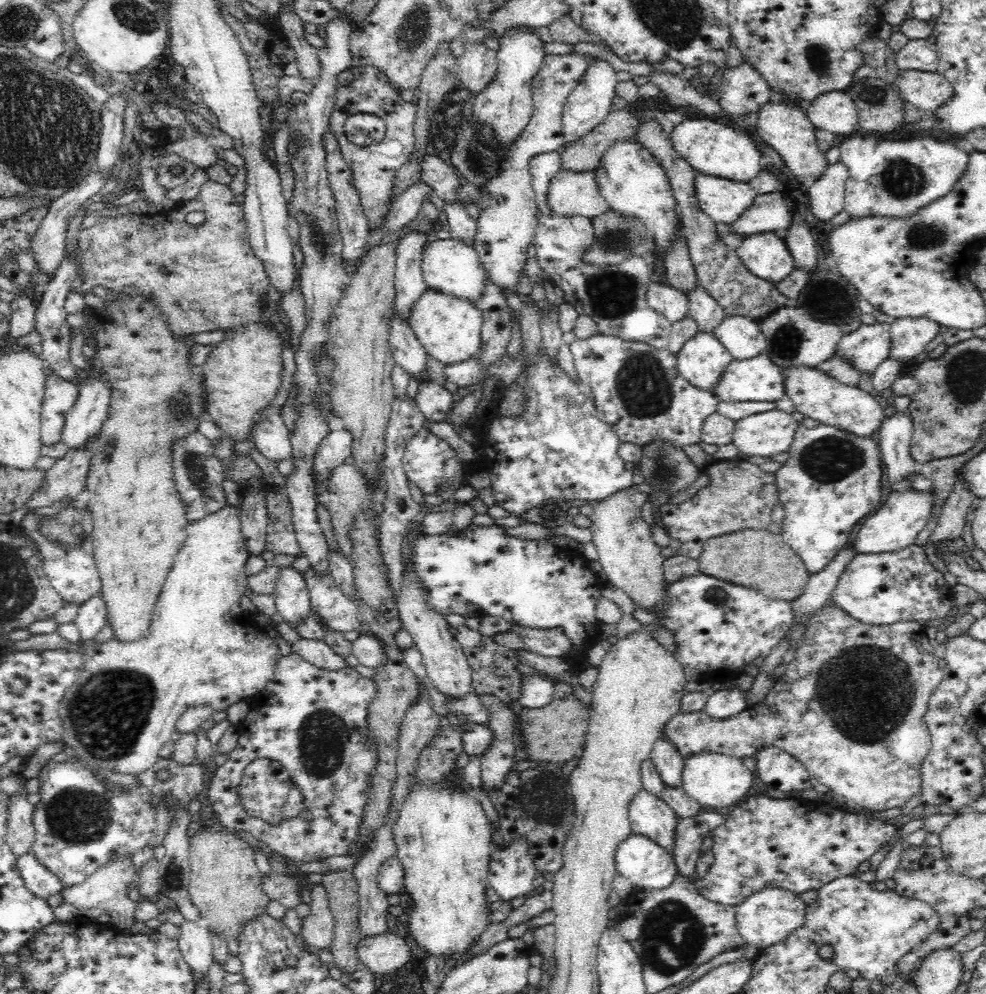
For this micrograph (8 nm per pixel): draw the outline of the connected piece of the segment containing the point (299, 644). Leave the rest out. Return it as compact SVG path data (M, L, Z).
M300 638L291 644L292 654L300 656L301 660L308 662L318 668L326 670L340 670L346 668L346 661L323 640L308 640Z

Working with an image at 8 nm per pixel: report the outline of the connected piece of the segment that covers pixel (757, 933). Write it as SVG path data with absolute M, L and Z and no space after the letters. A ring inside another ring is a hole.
M765 888L751 894L735 906L737 927L744 942L754 944L760 950L782 942L793 930L805 923L807 904L798 893L783 888Z

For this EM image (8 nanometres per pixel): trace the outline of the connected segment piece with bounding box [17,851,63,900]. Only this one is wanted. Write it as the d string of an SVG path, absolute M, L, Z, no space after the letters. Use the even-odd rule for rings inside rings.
M32 851L22 853L17 858L17 867L26 888L38 898L47 900L63 888L60 879L51 870L44 868Z

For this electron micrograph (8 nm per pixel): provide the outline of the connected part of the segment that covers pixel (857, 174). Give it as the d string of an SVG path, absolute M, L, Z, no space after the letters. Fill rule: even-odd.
M870 134L869 136L852 136L852 138L845 138L837 142L840 148L839 160L848 167L848 180L845 182L845 197L844 197L844 212L848 212L850 217L907 217L914 214L923 206L934 202L937 198L948 194L952 187L959 181L959 178L966 172L967 164L969 163L969 156L966 152L959 150L954 144L948 142L938 142L934 138L914 138L914 140L878 140L880 138L877 134Z

